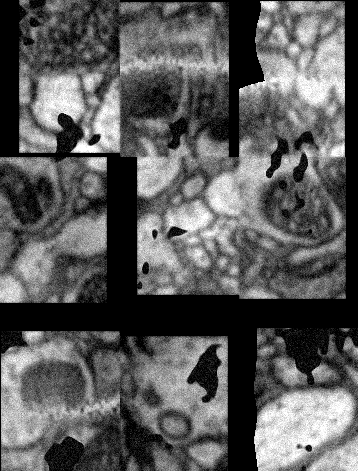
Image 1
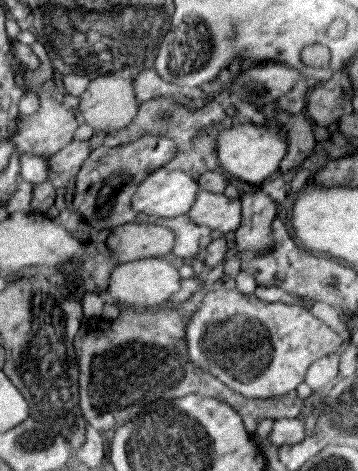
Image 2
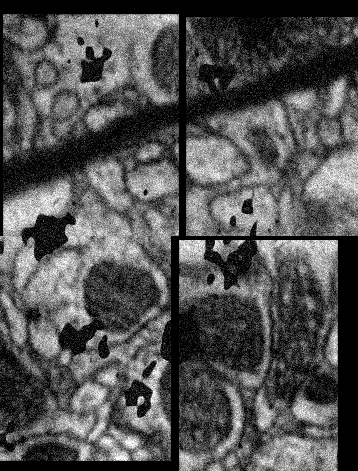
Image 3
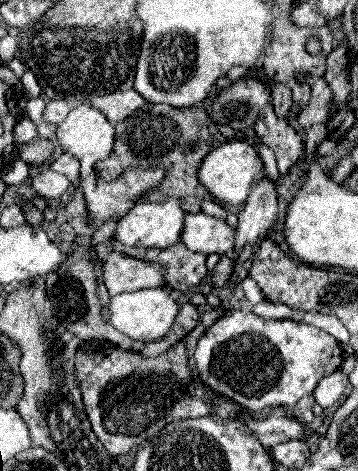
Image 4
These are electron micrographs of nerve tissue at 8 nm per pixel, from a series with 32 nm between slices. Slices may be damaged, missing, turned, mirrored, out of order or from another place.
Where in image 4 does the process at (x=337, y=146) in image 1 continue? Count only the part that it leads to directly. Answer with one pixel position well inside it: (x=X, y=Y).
(x=296, y=453)

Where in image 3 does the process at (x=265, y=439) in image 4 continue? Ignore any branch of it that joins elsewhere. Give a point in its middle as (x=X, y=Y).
(x=108, y=377)

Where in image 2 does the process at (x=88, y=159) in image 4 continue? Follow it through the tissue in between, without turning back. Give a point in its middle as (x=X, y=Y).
(x=110, y=106)

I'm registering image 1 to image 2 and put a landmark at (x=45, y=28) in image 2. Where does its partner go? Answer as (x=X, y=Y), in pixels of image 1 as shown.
(x=117, y=23)

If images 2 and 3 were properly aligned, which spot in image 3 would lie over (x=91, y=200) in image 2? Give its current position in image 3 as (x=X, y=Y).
(x=281, y=150)

